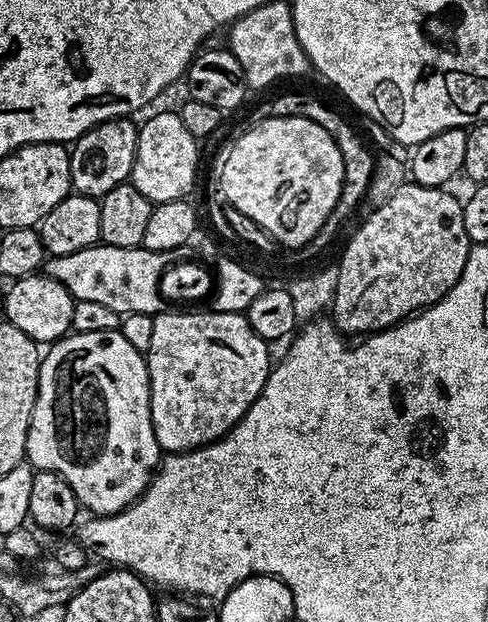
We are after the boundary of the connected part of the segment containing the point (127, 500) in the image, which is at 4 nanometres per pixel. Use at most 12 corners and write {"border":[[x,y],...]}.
{"border":[[119,330],[42,355],[26,461],[106,516],[161,451]]}

